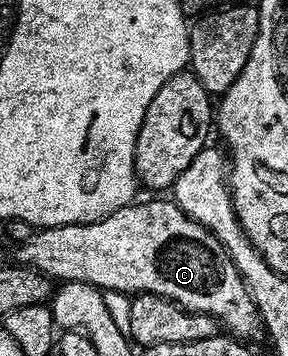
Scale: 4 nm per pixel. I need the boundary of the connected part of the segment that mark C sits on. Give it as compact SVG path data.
M157 196L154 202L141 202L142 200L134 201L128 206L119 208L115 212L111 212L107 216L103 216L94 222L84 222L83 224L67 224L66 226L47 226L38 229L30 236L28 240L20 243L16 247L16 261L22 266L30 266L32 270L37 270L41 274L45 274L51 280L56 280L58 283L66 282L86 282L97 287L98 290L118 290L130 296L138 294L158 294L167 300L176 302L185 310L191 311L192 314L209 314L217 322L218 327L222 331L228 332L232 337L238 340L249 340L245 338L262 337L263 325L261 322L261 314L257 311L257 305L254 304L253 298L249 295L249 289L245 286L245 281L239 276L239 268L235 268L235 264L231 260L231 256L227 252L227 248L223 248L223 244L219 244L219 240L207 228L203 228L203 224L199 224L195 220L191 220L191 216L187 216L178 207L176 202L166 200L164 197Z

